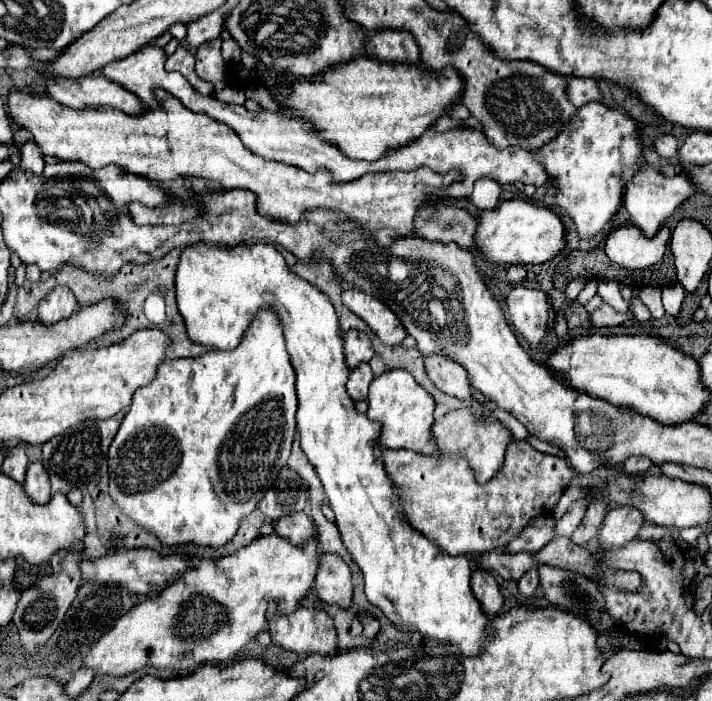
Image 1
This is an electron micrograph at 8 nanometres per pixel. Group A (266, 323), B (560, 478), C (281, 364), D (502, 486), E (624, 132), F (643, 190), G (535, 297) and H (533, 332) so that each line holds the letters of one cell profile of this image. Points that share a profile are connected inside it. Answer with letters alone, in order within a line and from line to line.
A C
B D
E
F
G H

